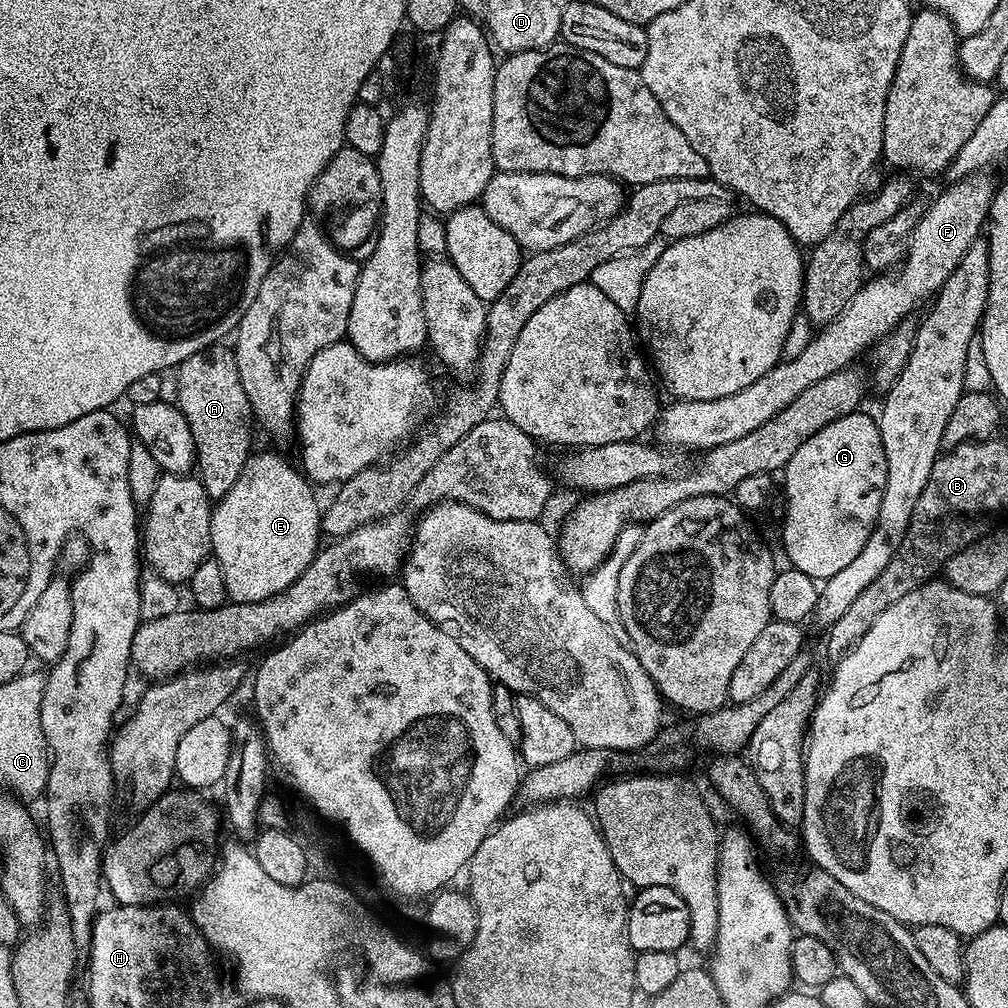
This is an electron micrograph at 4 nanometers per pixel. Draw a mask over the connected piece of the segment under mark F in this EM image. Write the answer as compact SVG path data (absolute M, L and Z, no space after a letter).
M988 174L970 175L949 183L948 188L928 210L919 215L919 220L910 232L904 269L901 272L877 275L880 277L873 284L868 282L861 286L858 294L854 294L854 298L846 306L846 310L842 310L838 319L823 325L811 337L806 350L803 350L798 358L781 360L766 374L762 374L758 382L750 382L750 386L738 390L738 394L726 394L726 398L673 399L673 404L669 408L667 405L656 418L655 439L673 450L707 450L726 446L726 442L734 442L745 434L750 434L750 430L758 430L762 422L770 422L770 418L774 418L774 414L790 406L790 402L794 402L794 398L798 398L802 390L810 390L810 386L822 382L822 378L830 378L830 374L849 367L859 352L868 346L870 348L888 333L901 327L907 321L904 319L924 299L927 301L935 297L946 278L950 278L954 266L962 260L970 243L981 235L982 229L987 225L988 211L997 185L992 184L991 178L984 175Z

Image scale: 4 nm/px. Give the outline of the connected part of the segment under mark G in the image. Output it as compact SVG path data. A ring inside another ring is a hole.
M857 410L822 426L818 434L806 438L802 446L794 450L794 458L790 458L787 468L783 469L783 476L784 496L788 499L788 505L784 508L784 552L788 555L787 563L793 568L802 570L802 574L810 574L810 578L814 578L817 582L826 581L834 574L838 574L838 570L846 567L859 554L862 546L866 546L866 538L870 538L874 530L874 522L878 518L878 506L882 506L882 490L886 490L886 450L882 446L879 423L873 417L871 420L864 410Z

